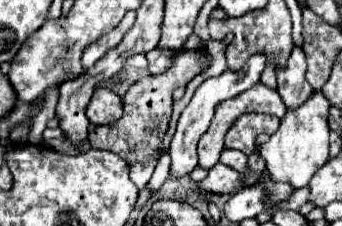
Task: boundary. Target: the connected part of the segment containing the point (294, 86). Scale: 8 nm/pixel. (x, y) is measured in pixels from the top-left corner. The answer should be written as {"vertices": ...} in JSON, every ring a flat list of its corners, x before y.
{"vertices":[[293,45,285,65,275,69,277,73,277,91,285,103,285,107,297,107,309,93,313,93,311,85,305,81,305,53,299,45]]}

